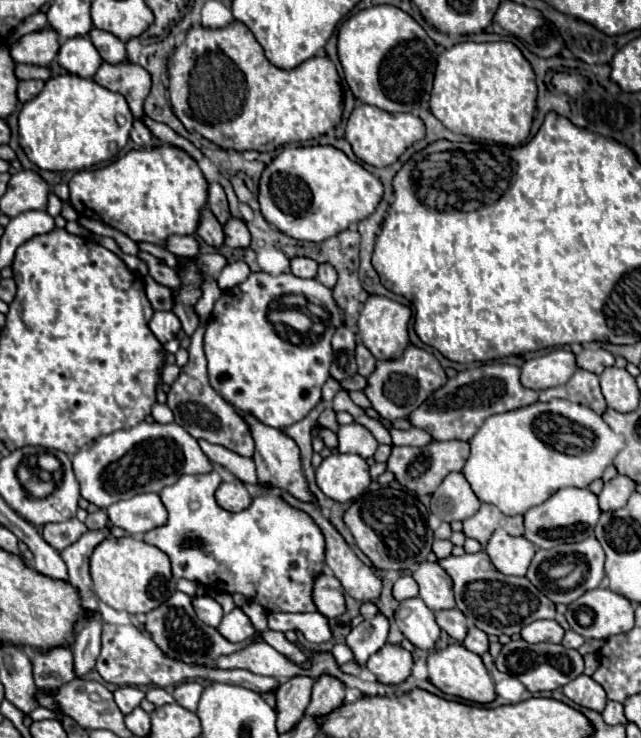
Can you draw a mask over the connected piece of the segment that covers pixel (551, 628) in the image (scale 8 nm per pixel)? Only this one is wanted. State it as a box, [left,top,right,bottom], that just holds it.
[521,620,565,644]

